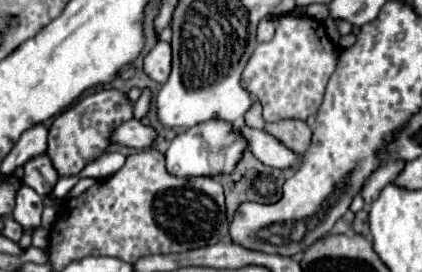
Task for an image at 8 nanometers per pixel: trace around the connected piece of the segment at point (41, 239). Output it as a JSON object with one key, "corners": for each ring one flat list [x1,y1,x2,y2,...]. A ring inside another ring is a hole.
{"corners":[[42,227,38,228,32,236,32,245,37,248,45,249,49,247,50,232]]}

